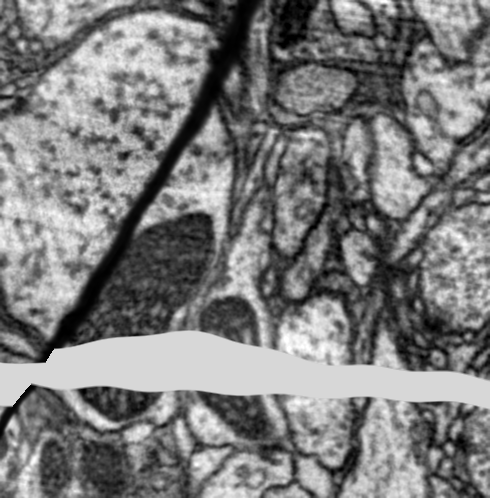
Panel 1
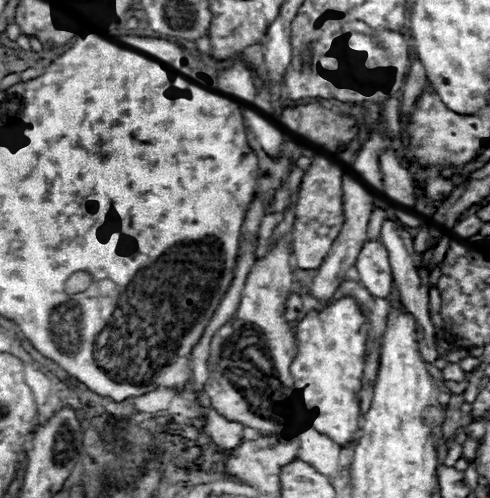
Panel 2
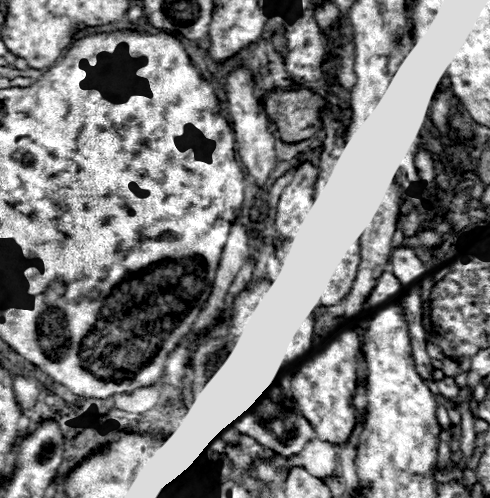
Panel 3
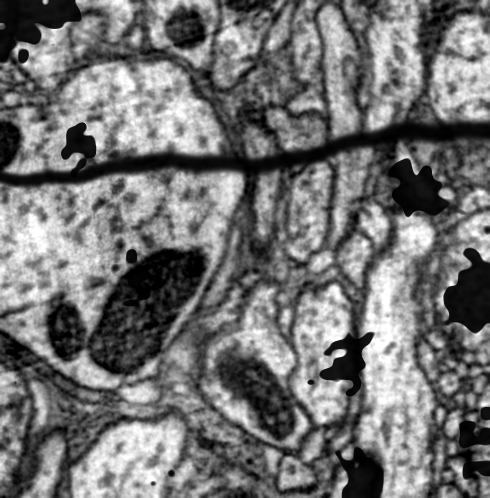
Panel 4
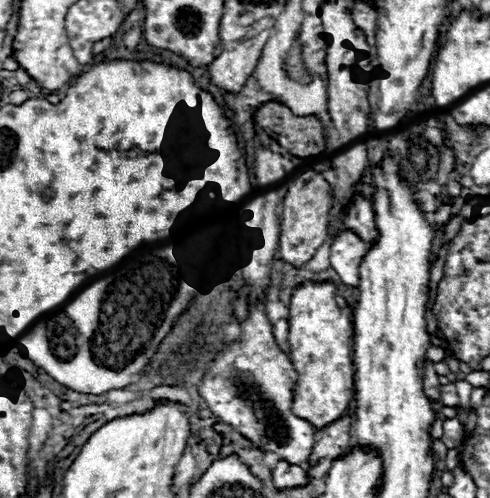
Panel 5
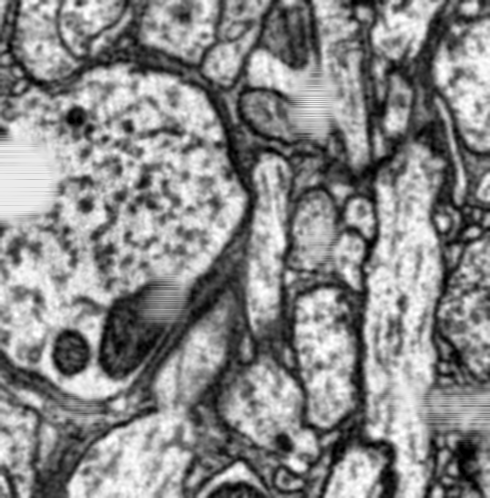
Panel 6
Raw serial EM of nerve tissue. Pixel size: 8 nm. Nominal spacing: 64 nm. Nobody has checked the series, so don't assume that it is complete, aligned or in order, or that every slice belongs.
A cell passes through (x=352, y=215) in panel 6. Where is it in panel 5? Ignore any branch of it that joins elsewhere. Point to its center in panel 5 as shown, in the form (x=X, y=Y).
(x=361, y=217)

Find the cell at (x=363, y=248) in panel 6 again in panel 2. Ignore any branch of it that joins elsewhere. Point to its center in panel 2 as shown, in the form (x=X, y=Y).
(x=374, y=264)

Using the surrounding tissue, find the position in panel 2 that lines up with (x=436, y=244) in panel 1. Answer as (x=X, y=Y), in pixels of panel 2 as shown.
(x=452, y=251)

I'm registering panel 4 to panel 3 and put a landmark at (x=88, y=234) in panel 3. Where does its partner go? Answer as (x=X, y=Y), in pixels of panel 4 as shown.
(x=101, y=224)

